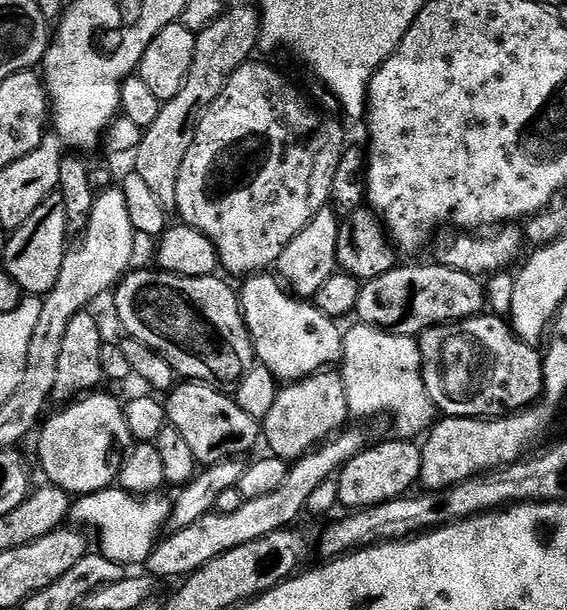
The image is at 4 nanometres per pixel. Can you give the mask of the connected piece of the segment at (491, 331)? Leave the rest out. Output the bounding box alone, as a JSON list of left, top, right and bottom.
[417,314,545,420]

